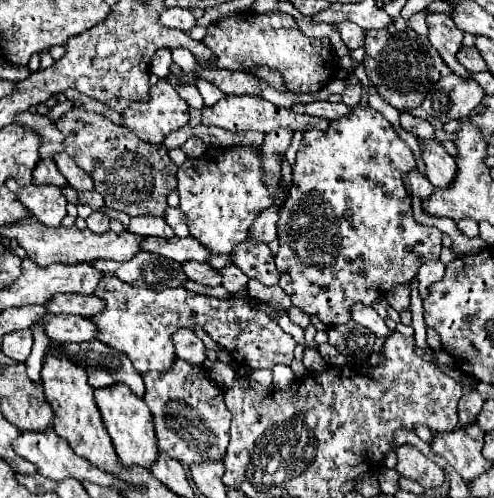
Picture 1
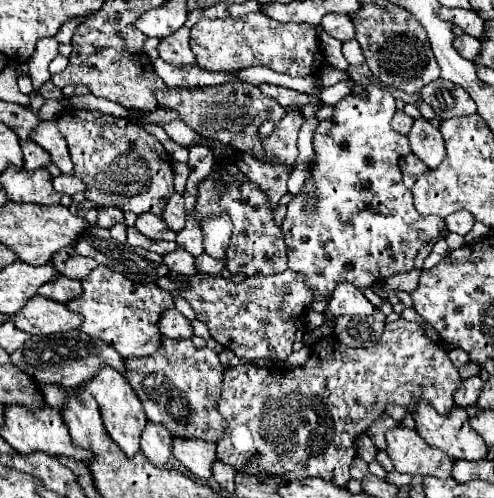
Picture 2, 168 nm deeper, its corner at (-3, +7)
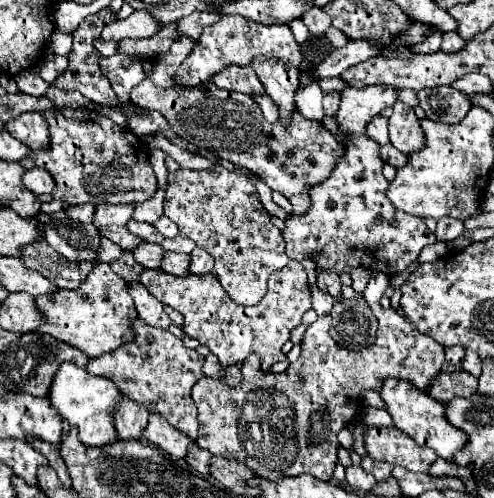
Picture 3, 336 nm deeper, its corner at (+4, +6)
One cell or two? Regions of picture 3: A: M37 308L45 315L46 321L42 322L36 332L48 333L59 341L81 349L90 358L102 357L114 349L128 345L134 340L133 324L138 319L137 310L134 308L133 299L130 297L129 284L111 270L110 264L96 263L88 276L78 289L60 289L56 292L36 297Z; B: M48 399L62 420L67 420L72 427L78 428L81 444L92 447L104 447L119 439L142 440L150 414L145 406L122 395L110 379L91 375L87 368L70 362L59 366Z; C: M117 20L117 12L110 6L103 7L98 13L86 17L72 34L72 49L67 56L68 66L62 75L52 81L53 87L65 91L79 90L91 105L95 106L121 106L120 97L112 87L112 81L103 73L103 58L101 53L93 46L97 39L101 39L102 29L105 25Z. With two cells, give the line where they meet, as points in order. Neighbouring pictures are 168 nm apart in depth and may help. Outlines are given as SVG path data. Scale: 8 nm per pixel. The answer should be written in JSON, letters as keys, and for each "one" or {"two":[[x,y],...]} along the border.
{"A":"one","B":{"two":[[124,396],[117,403],[113,411],[113,426],[119,438]]},"C":"one"}

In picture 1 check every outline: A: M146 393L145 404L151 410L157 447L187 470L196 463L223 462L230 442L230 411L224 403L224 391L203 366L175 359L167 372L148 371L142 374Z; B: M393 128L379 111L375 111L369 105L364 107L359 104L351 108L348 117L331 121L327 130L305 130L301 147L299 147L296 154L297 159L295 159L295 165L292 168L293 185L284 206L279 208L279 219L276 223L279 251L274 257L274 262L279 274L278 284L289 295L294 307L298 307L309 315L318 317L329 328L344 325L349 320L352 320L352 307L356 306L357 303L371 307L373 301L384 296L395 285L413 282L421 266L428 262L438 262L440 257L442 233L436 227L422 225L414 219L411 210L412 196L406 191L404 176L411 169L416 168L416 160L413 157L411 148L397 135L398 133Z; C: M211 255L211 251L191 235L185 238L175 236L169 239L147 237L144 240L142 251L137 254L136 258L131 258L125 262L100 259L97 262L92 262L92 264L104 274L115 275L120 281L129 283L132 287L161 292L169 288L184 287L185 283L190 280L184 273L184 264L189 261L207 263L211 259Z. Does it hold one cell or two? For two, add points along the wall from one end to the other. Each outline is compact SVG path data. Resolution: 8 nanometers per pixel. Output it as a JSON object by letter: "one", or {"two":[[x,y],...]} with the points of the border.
{"A":"one","B":"one","C":{"two":[[142,249],[163,256],[184,263]]}}

